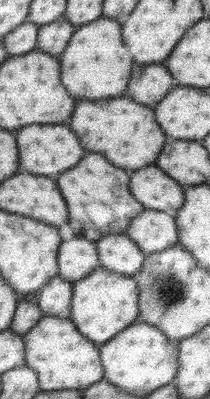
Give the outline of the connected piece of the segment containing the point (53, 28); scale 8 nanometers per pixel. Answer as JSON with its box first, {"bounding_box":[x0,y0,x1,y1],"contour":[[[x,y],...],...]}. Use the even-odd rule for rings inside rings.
{"bounding_box":[35,17,75,57],"contour":[[[62,17],[39,28],[35,48],[38,51],[44,51],[46,54],[58,57],[64,52],[74,33],[75,28],[72,23]]]}

